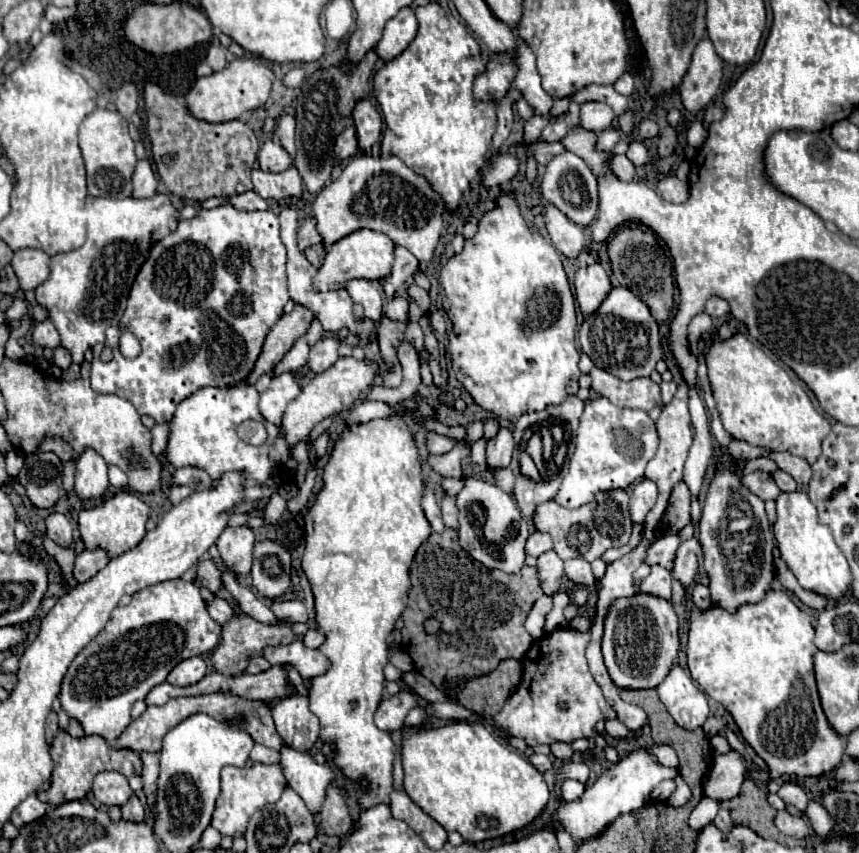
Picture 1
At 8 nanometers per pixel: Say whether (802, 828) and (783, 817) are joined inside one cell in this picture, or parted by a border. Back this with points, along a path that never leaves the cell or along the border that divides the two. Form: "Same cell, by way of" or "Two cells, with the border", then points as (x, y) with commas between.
Same cell, by way of (791, 827)

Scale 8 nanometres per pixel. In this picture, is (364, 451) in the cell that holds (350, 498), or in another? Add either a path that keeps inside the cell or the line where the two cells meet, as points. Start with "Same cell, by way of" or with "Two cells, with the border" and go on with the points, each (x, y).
Same cell, by way of (352, 475)

